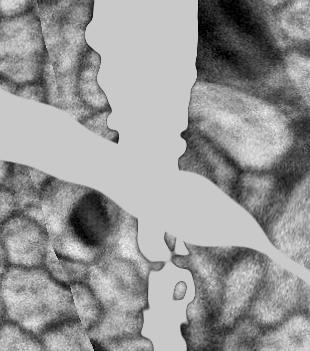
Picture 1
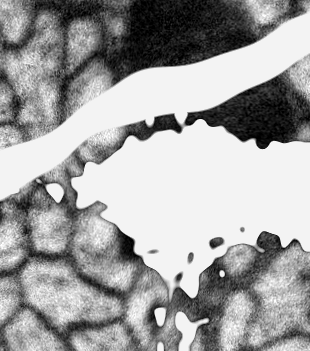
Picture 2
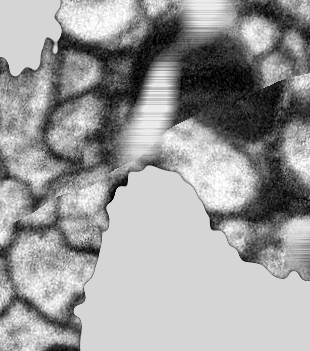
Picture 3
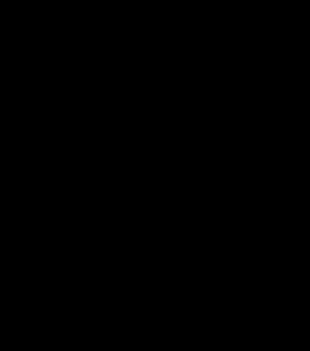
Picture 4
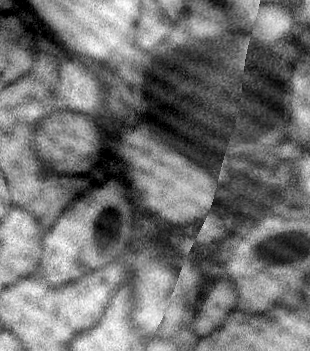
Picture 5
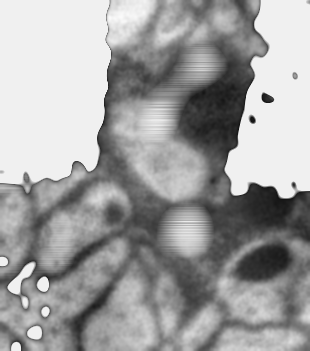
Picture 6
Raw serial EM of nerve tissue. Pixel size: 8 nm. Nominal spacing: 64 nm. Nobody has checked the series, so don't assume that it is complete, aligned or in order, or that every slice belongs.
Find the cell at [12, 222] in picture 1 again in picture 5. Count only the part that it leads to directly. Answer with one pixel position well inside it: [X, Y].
[19, 251]

